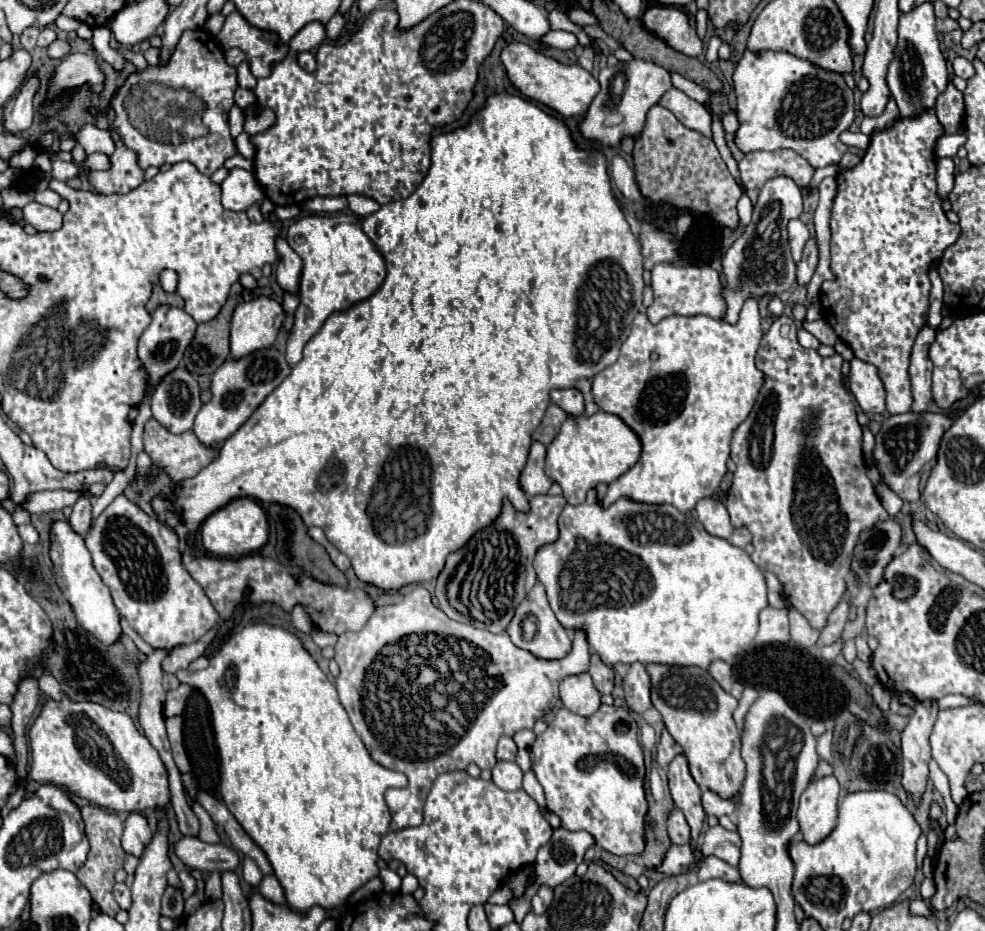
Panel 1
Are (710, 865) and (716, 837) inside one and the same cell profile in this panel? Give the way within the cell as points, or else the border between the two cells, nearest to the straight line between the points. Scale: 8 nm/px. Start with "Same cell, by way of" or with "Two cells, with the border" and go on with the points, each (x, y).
Two cells, with the border (702, 857), (710, 855), (717, 856), (717, 858), (724, 860), (725, 862), (727, 862), (727, 864), (731, 864), (731, 866), (738, 867)

